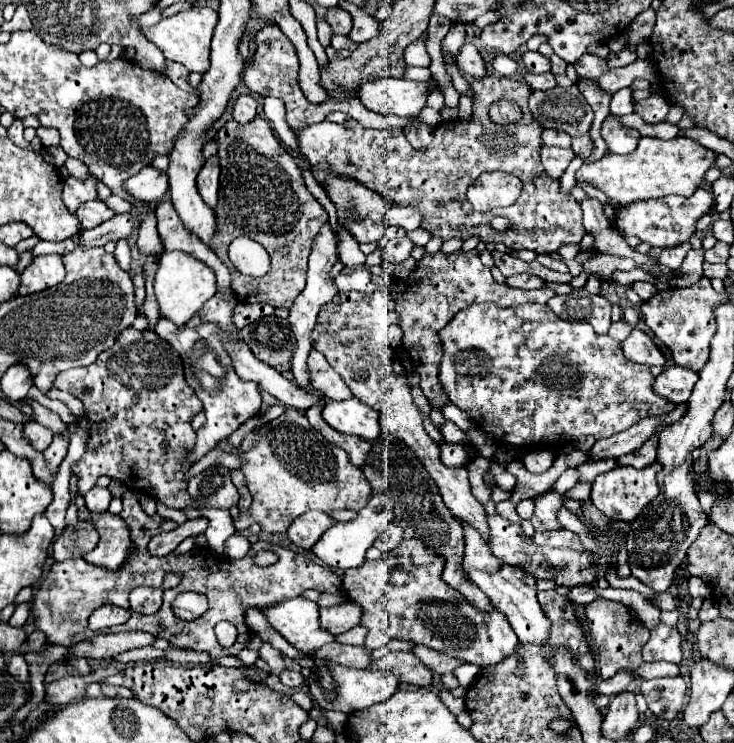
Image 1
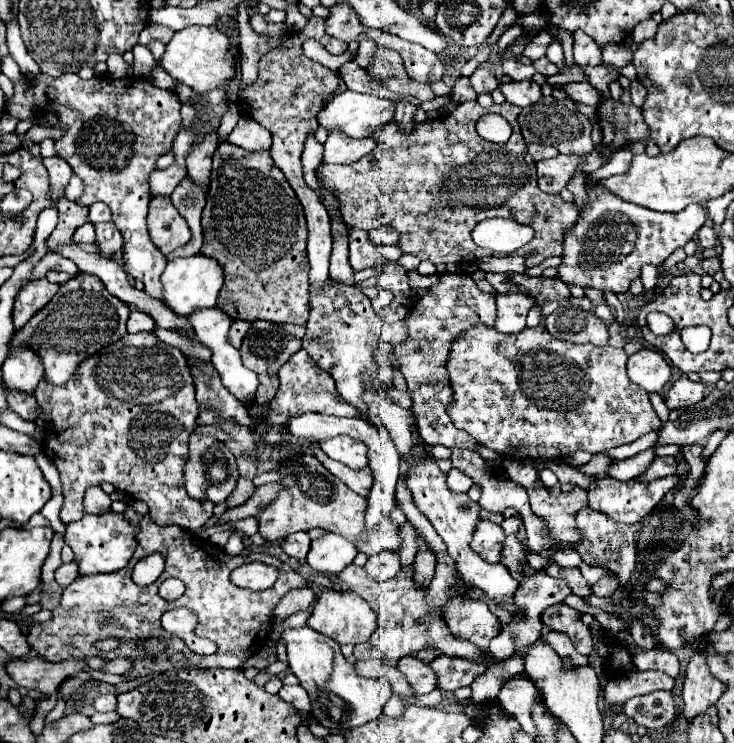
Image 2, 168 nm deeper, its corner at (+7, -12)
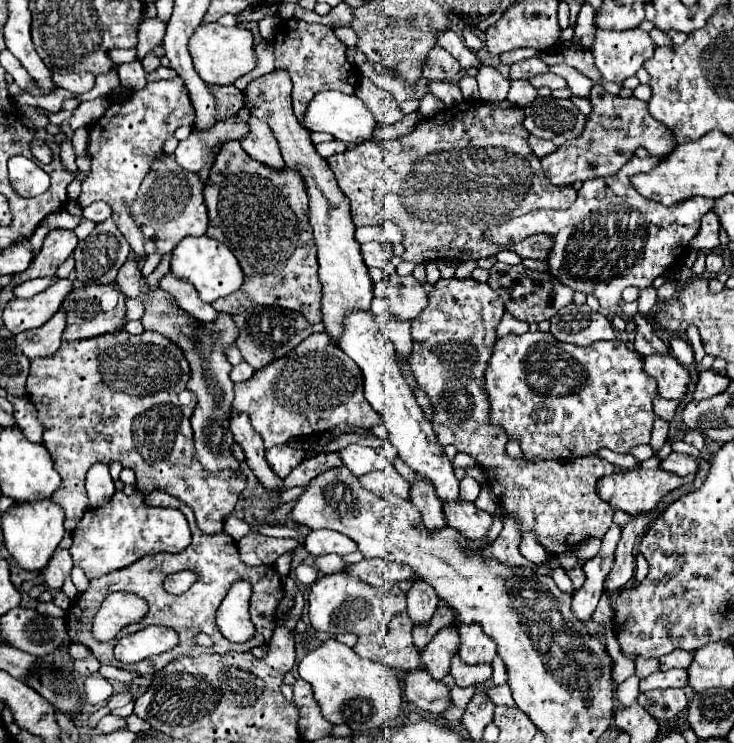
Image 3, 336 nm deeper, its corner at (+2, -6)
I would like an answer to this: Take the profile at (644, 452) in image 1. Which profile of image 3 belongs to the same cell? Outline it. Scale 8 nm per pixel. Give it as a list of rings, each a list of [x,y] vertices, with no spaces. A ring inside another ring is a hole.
[[[670,454],[666,460],[662,460],[660,466],[666,472],[686,476],[686,474],[696,474],[698,472],[700,458],[694,458],[694,456],[688,456],[688,454]]]

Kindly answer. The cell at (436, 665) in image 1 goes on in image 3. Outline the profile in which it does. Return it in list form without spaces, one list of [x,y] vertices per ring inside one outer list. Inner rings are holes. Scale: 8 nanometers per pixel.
[[[456,654],[452,658],[452,670],[450,670],[450,674],[456,678],[456,684],[460,688],[466,688],[470,684],[480,684],[482,680],[488,680],[492,676],[492,666],[480,666],[480,664],[478,666],[468,666]]]

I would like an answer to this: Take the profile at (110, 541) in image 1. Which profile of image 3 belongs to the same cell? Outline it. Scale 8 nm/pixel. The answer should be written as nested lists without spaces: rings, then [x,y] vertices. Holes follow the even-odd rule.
[[[116,490],[108,504],[86,510],[80,524],[72,532],[72,538],[72,564],[76,568],[82,568],[90,580],[110,574],[114,570],[122,570],[148,554],[178,554],[186,550],[186,546],[190,546],[192,542],[188,520],[180,510],[146,506],[144,494],[138,490],[132,496]]]

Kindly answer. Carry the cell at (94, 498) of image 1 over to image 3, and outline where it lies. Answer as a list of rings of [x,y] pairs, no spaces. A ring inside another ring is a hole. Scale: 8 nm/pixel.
[[[98,462],[88,470],[86,490],[88,490],[92,508],[98,508],[98,506],[104,506],[106,502],[110,502],[110,498],[114,494],[114,482],[112,482],[112,476],[110,476],[110,470],[106,464]]]

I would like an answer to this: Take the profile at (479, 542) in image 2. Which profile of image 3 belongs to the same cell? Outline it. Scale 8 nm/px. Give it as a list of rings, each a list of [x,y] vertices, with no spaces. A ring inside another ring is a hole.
[[[466,500],[450,502],[450,506],[442,506],[442,510],[446,514],[446,522],[456,530],[460,530],[470,540],[484,538],[492,524],[492,514],[478,510],[474,502]]]

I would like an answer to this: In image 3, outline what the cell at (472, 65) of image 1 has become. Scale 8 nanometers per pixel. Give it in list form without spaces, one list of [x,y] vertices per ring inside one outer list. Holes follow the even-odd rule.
[[[482,66],[476,74],[476,80],[478,80],[478,88],[480,88],[480,98],[484,102],[502,102],[502,100],[506,100],[510,80],[500,76],[494,68]]]

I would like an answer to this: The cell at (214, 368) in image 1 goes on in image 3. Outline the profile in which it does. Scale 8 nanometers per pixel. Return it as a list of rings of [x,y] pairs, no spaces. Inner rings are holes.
[[[274,446],[266,450],[266,460],[270,468],[276,472],[278,478],[286,478],[292,468],[296,468],[304,460],[306,452],[300,448],[290,448],[290,446]]]

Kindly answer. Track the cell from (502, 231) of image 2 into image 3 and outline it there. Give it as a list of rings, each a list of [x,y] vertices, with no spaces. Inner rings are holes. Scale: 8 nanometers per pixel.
[[[654,156],[632,158],[614,176],[586,180],[582,184],[582,188],[578,190],[578,198],[576,198],[574,206],[570,206],[568,210],[532,210],[524,216],[512,218],[506,224],[486,228],[484,238],[490,242],[498,242],[498,244],[512,244],[512,242],[520,242],[520,240],[528,238],[530,234],[540,234],[540,232],[550,234],[554,238],[554,246],[550,248],[550,254],[548,254],[550,276],[558,278],[558,282],[562,282],[564,286],[570,286],[576,292],[596,296],[600,306],[604,310],[610,310],[622,300],[624,288],[628,288],[628,286],[636,286],[640,290],[648,288],[648,286],[652,286],[652,282],[658,276],[662,276],[670,268],[674,268],[680,262],[680,256],[684,256],[684,252],[688,250],[690,240],[698,234],[700,218],[706,212],[710,212],[714,206],[714,200],[698,198],[698,196],[688,198],[686,202],[680,202],[678,206],[662,206],[654,200],[640,196],[636,192],[636,188],[632,186],[630,178],[634,174],[650,172],[654,166],[658,166],[658,160],[660,158],[654,158]]]

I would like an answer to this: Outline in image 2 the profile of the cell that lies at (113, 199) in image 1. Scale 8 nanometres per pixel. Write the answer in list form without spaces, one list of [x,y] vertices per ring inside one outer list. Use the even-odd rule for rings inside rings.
[[[95,202],[89,206],[89,222],[97,224],[97,222],[109,222],[109,220],[111,220],[111,212],[107,204]]]

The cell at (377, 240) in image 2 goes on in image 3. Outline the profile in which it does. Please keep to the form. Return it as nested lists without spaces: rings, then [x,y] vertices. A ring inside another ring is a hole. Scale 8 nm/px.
[[[366,226],[366,228],[356,228],[356,240],[360,242],[360,244],[364,244],[364,242],[370,242],[370,240],[382,240],[382,236],[380,236],[380,228],[378,226]]]

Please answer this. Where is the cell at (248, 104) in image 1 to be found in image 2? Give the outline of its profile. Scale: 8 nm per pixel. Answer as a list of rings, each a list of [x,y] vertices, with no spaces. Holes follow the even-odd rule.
[[[241,116],[237,126],[227,138],[231,144],[241,146],[245,150],[269,150],[271,146],[271,136],[269,130],[265,130],[261,124],[251,120],[249,116]]]

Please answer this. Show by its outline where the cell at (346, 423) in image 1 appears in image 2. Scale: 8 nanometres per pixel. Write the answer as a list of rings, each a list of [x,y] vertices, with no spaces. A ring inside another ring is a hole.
[[[337,436],[337,438],[329,438],[329,440],[321,440],[321,448],[329,458],[339,460],[339,462],[347,464],[349,468],[367,466],[365,444],[361,444],[359,440],[349,440],[349,436]]]

